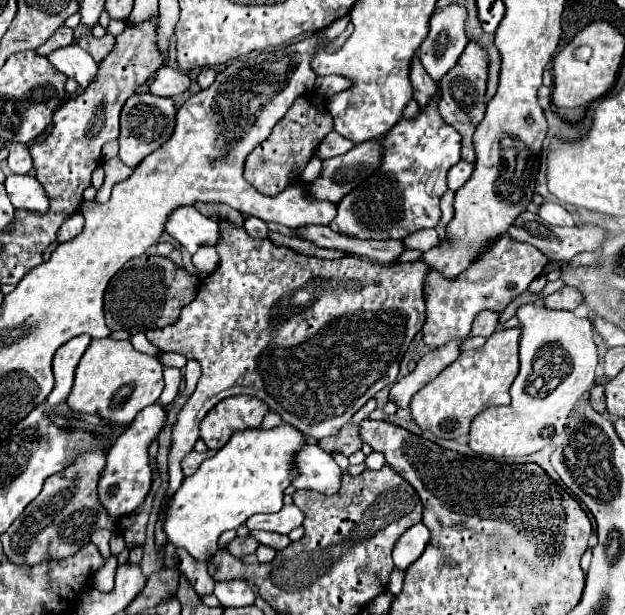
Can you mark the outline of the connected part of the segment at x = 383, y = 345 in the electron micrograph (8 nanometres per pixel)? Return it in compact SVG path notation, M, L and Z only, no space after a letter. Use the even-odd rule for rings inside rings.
M220 221L220 231L222 241L216 245L220 263L216 271L202 279L196 299L182 309L178 323L164 329L152 329L148 337L158 349L180 353L186 359L200 361L202 365L202 377L196 391L180 409L172 429L172 447L168 453L170 483L154 529L158 549L164 549L166 545L166 533L162 533L166 503L184 481L180 461L194 451L194 443L198 441L198 425L216 403L232 395L252 395L262 399L282 417L282 421L294 425L308 437L322 439L328 435L338 435L368 399L396 381L400 359L426 319L422 289L430 265L424 261L382 265L354 255L340 259L318 259L288 247L276 247L272 239L252 239L244 227L236 227L228 221ZM300 325L304 325L304 333L302 337L294 337Z

